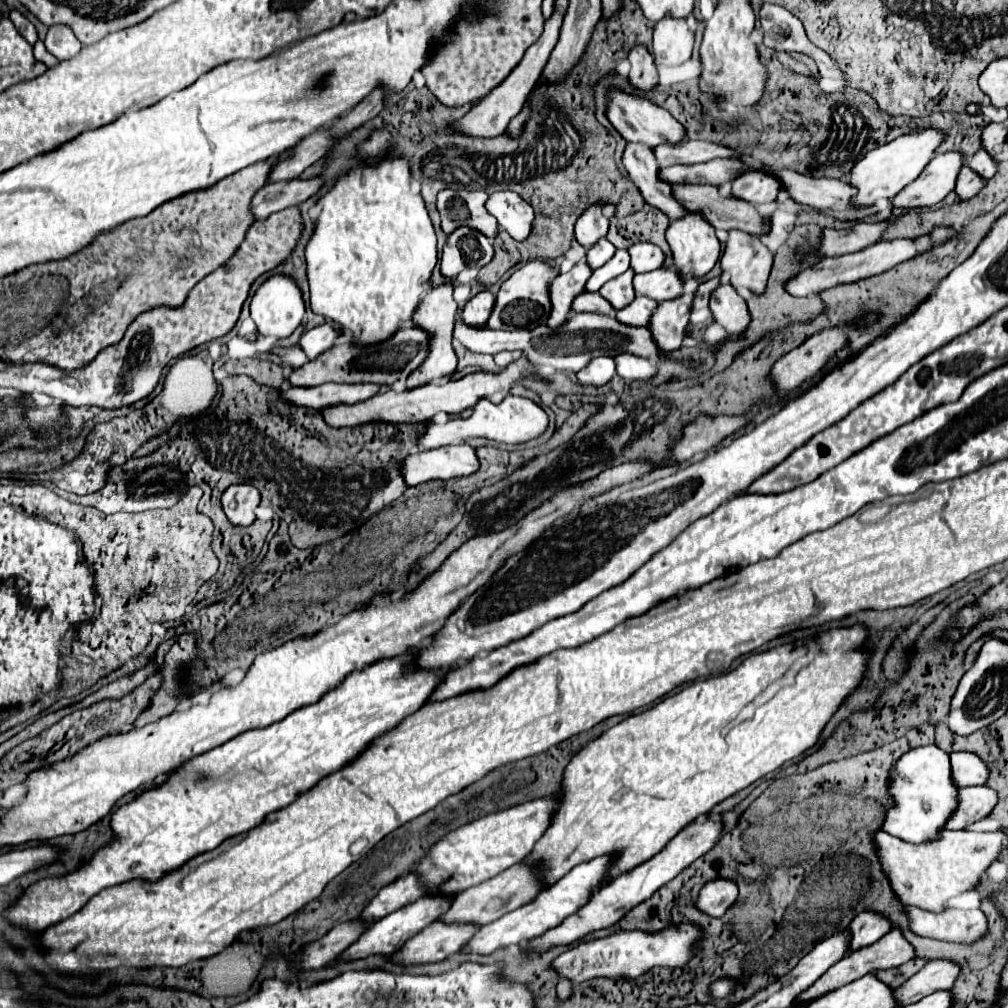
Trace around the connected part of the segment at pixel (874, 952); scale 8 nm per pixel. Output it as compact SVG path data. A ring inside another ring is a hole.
M899 928L891 930L889 934L885 934L881 940L877 940L875 944L867 946L867 948L859 948L851 954L847 954L847 958L843 958L843 962L837 962L835 966L831 966L831 970L827 970L827 974L823 974L823 978L819 978L819 982L815 982L815 986L811 986L811 990L807 990L807 994L801 994L795 1002L803 1002L803 1000L813 1000L813 998L819 998L835 988L841 988L869 972L877 972L881 968L893 968L893 966L901 966L905 964L907 960L911 960L915 956L915 948L913 944L903 936L903 932Z

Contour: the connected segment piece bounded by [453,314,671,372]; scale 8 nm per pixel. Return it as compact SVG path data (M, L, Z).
M573 314L559 330L551 330L549 326L537 326L535 330L511 330L511 332L491 330L491 328L469 328L465 322L457 318L453 328L453 340L461 342L471 352L493 354L493 356L501 350L523 350L527 358L537 366L551 366L557 370L575 370L575 372L585 368L597 356L609 354L615 358L625 350L633 356L651 360L655 364L663 364L671 360L667 352L663 352L657 346L647 326L629 326L613 316L601 316L601 314Z

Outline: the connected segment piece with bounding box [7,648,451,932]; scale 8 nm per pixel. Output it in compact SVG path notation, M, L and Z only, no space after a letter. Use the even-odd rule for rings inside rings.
M409 650L401 656L379 658L367 664L363 670L351 672L339 686L321 696L319 702L293 710L287 718L267 726L243 732L229 742L209 750L209 754L201 754L199 758L185 762L177 768L171 778L157 790L145 792L129 804L123 804L111 818L111 828L115 832L115 840L95 852L87 866L65 876L65 878L47 878L39 880L13 904L7 912L9 920L23 926L25 930L39 932L45 930L81 910L89 898L99 894L103 888L127 882L129 878L147 878L157 880L163 874L175 870L185 864L193 856L213 850L219 842L257 826L271 810L279 810L293 802L299 794L307 792L321 778L341 770L355 758L359 758L373 740L397 728L407 716L415 714L421 706L425 706L437 686L443 682L451 668L423 668L417 664L419 650Z

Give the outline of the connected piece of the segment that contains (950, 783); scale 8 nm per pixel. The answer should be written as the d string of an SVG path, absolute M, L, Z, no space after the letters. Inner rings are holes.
M919 746L903 754L897 766L891 770L889 794L893 796L893 808L887 812L883 830L903 838L907 842L935 842L945 830L947 820L959 806L959 786L953 780L949 752L937 746Z

